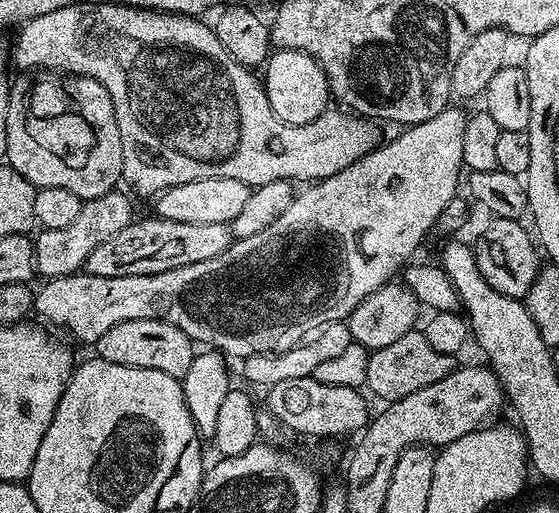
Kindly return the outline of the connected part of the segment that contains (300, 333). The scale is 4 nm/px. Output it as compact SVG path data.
M448 108L437 112L437 116L429 120L400 129L398 131L400 134L392 142L384 141L365 156L361 156L361 160L349 164L349 168L341 168L341 172L328 178L320 178L318 182L312 182L306 188L300 189L289 204L289 208L285 208L285 212L281 212L281 216L277 216L277 220L273 220L269 228L255 233L254 236L235 238L231 246L225 248L225 252L221 252L221 256L213 256L211 260L201 260L201 264L185 264L181 268L169 268L169 272L157 272L145 276L93 276L86 272L78 272L47 278L43 282L44 286L35 290L34 313L36 315L39 313L44 318L42 319L44 323L52 322L47 324L52 327L60 326L61 329L68 330L77 341L87 344L94 344L101 336L105 336L105 332L109 332L109 328L113 328L113 324L121 324L125 320L161 320L165 324L181 328L181 332L185 332L185 336L189 336L192 342L196 344L204 342L202 344L204 347L214 348L231 360L234 358L242 360L254 354L285 352L299 345L313 328L317 328L317 324L329 324L329 320L344 321L353 312L353 308L357 308L357 304L365 300L365 296L369 296L369 292L377 292L377 288L392 281L396 274L416 257L415 249L422 244L427 232L436 227L439 217L446 210L446 205L457 196L458 190L455 189L461 186L461 175L465 170L461 143L465 140L467 119L466 113L462 114L459 110Z

